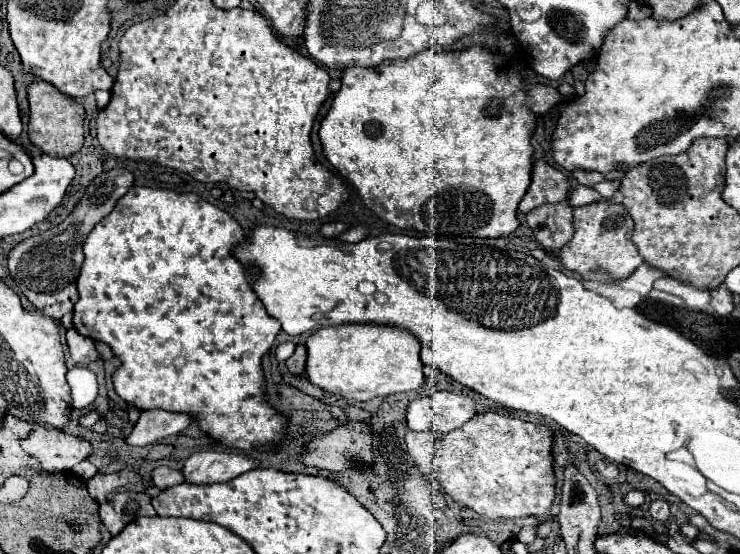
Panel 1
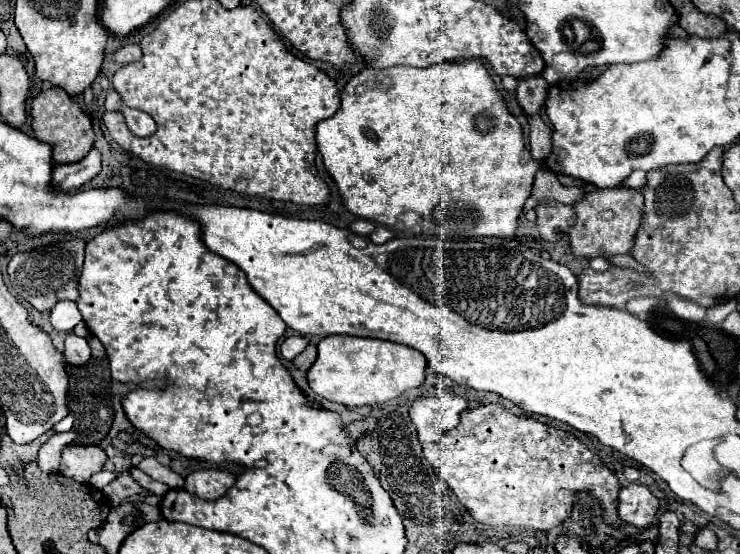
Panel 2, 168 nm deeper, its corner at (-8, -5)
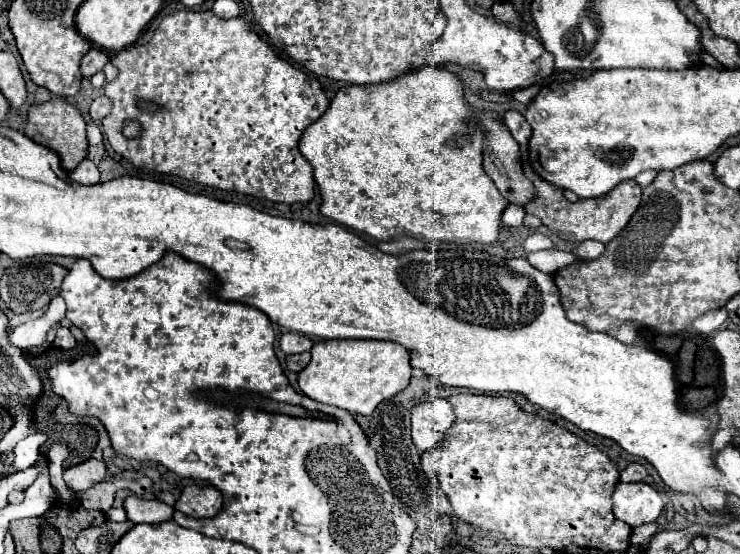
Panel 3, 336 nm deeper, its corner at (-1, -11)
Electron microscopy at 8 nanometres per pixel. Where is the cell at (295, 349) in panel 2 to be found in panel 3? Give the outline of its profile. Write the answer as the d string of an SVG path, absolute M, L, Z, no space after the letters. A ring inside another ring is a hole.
M283 333L281 337L281 351L285 355L303 353L303 351L309 351L311 347L313 347L313 341L301 333Z

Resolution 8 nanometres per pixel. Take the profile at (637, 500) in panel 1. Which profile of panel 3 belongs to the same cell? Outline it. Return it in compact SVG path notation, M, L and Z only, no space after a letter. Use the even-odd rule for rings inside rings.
M619 483L613 495L613 513L631 527L639 527L657 521L663 513L663 501L649 483Z

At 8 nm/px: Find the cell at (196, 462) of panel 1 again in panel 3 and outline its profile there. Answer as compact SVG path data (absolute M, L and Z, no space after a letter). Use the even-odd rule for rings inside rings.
M189 485L183 489L175 509L195 517L195 519L207 519L215 517L223 507L223 495L211 487L211 485Z

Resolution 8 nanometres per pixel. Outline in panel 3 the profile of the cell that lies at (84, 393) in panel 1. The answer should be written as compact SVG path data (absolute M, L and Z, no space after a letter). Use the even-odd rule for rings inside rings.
M35 433L35 435L29 435L25 437L23 441L17 443L17 447L13 449L15 451L15 463L13 467L17 471L23 471L27 467L31 467L37 457L39 457L39 447L47 441L47 435L45 433Z

